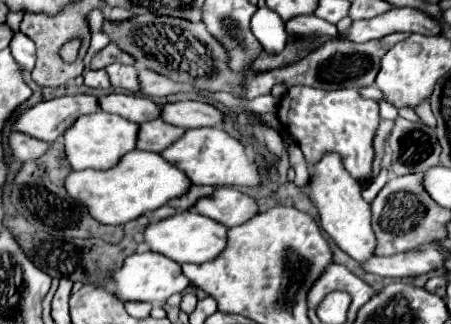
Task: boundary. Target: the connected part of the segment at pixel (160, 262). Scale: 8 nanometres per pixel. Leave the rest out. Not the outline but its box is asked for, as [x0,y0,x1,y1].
[114,252,190,304]

